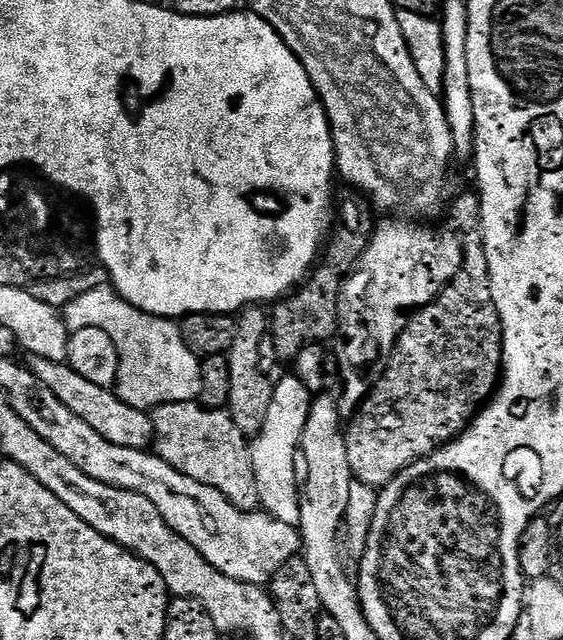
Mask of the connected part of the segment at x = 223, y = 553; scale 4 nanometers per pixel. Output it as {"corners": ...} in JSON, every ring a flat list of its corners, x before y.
{"corners":[[22,371,17,383,29,394,29,400,19,407,22,418,56,451,95,481,147,497,159,509,167,525,179,537,189,541,219,573,235,581,268,585,287,561,298,556,301,532,297,527,283,525,283,521,271,517,263,509,235,509,235,505,231,505,219,489,211,489,211,485,203,485,179,473,152,450,139,451,123,445,111,445,111,441,95,433,83,417,71,413,71,409,56,399,52,391,41,386,32,371]]}

